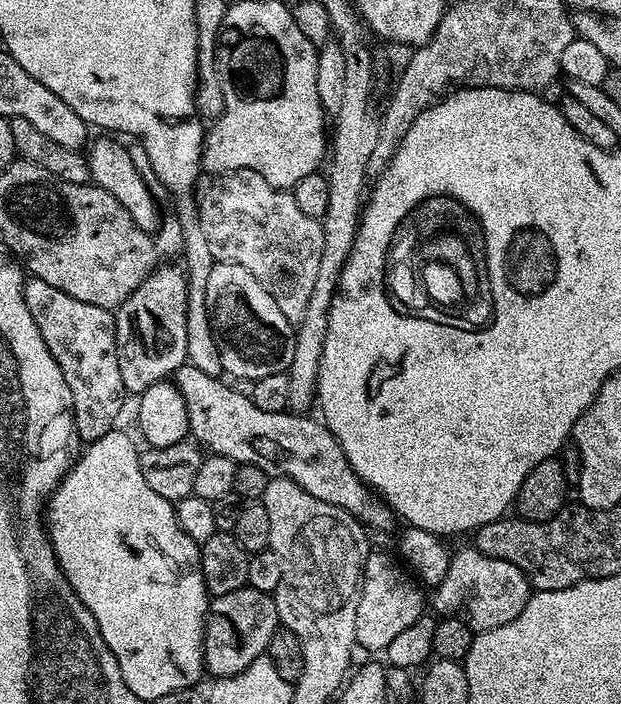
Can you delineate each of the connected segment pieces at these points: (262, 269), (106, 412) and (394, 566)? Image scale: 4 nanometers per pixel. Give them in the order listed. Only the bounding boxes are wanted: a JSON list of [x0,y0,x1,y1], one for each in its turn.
[[198,170,324,322],[24,278,126,442],[356,551,426,653]]

